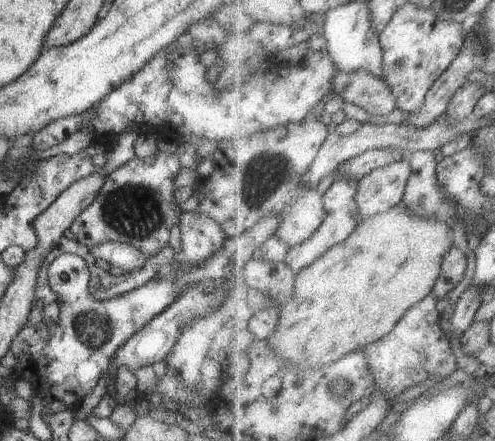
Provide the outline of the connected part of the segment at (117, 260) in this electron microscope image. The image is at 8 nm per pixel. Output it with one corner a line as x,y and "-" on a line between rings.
107,242
89,248
90,254
95,258
102,258
111,266
118,266
128,272
140,268
148,258
143,252
124,243

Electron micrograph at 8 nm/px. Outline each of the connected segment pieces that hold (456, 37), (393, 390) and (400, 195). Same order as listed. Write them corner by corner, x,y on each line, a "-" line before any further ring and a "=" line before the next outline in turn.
408,3
398,10
388,28
381,34
381,39
385,49
385,79
398,95
400,109
408,113
418,113
423,109
436,81
460,56
465,45
467,30
467,24
447,23
440,20
432,9
419,7
416,3
=
433,293
421,303
413,306
392,334
378,342
369,344
364,350
370,357
377,380
377,388
388,400
398,400
406,390
434,378
447,377
454,374
458,366
458,358
454,354
454,346
450,336
442,328
441,296
=
409,158
366,175
361,180
357,196
364,216
384,214
402,204
410,179
415,175
414,171

